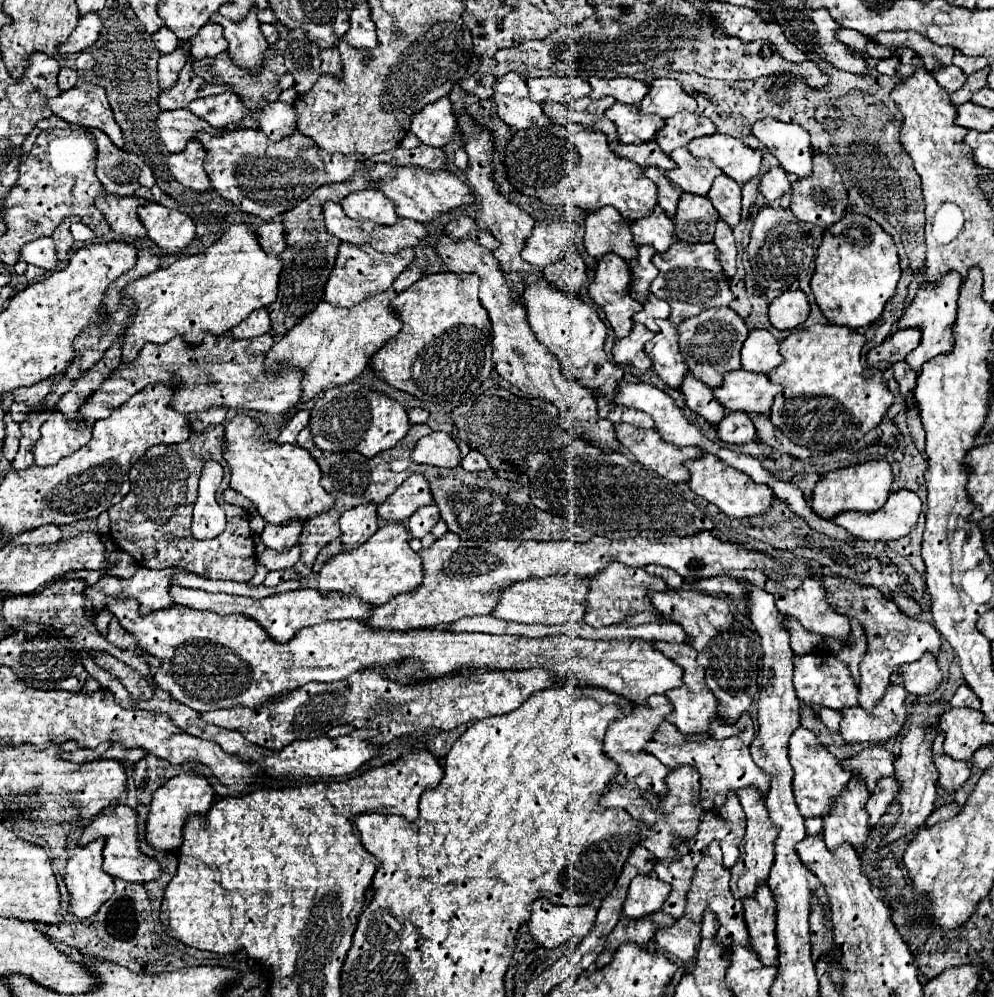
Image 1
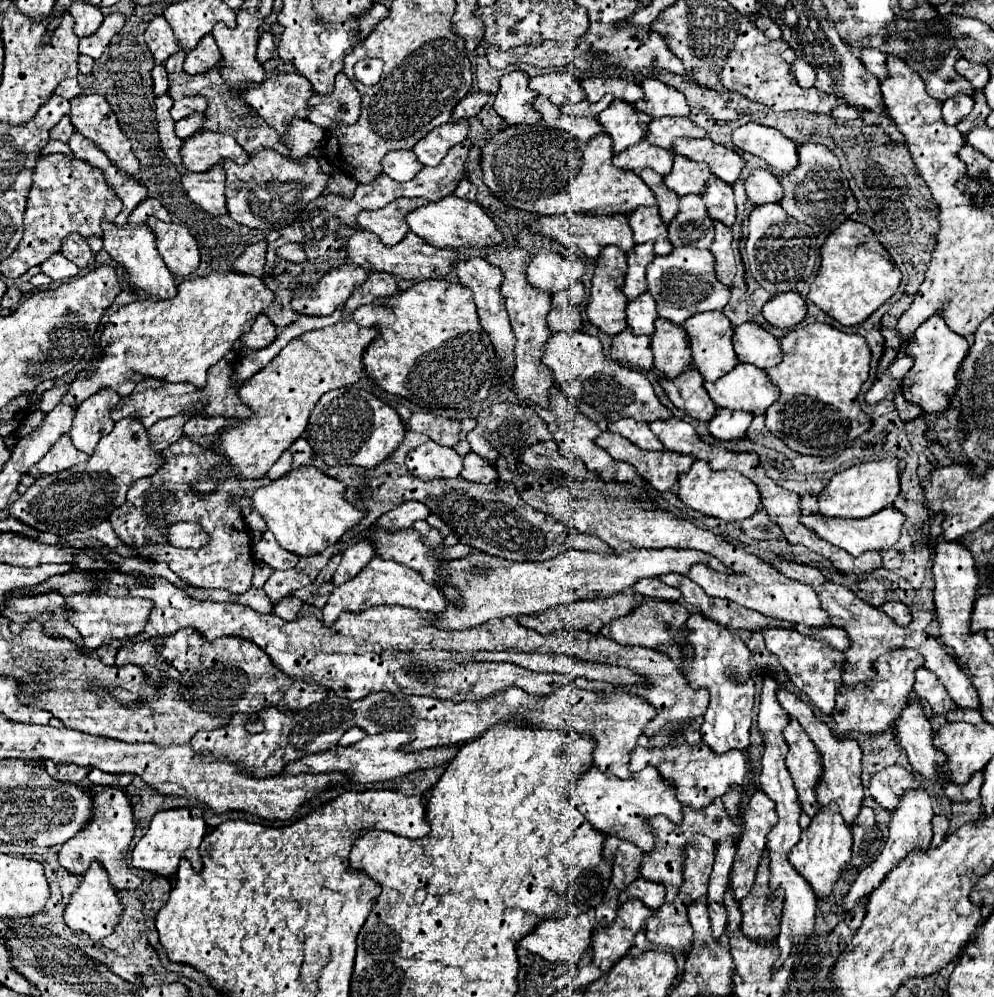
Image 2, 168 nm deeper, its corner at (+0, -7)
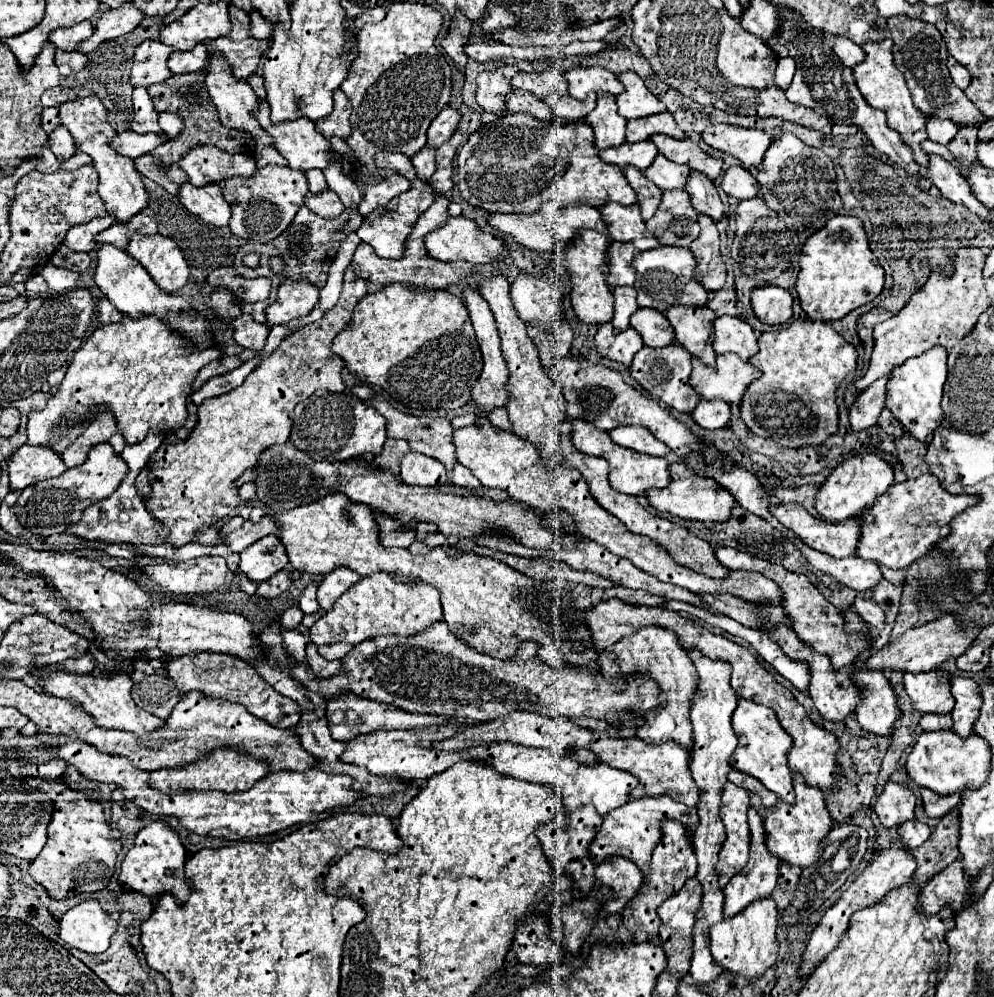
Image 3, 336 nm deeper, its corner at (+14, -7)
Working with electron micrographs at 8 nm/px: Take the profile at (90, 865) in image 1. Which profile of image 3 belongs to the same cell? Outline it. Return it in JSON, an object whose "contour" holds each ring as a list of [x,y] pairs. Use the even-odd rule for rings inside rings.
{"contour":[[[86,899],[62,915],[60,939],[86,953],[102,953],[108,949],[116,925],[96,899]]]}

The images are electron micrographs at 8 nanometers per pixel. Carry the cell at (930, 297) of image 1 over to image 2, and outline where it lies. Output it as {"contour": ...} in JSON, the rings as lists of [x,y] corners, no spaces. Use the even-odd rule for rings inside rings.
{"contour":[[[930,317],[924,325],[916,329],[916,339],[904,347],[906,355],[912,355],[914,365],[906,373],[902,381],[902,395],[908,403],[920,407],[924,415],[942,415],[954,397],[958,379],[956,371],[962,363],[962,359],[968,355],[968,341],[956,333],[952,333],[942,317]]]}

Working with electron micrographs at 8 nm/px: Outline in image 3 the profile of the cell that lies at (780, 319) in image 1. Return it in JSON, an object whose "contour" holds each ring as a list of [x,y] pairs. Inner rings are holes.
{"contour":[[[776,285],[752,291],[754,315],[766,325],[784,325],[792,317],[792,295]]]}

